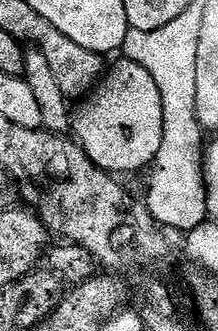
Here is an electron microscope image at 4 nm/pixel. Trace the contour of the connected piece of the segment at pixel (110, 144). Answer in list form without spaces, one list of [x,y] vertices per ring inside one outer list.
[[[136,66],[125,67],[129,68],[106,71],[103,76],[105,108],[109,117],[101,121],[101,104],[97,100],[90,99],[85,108],[85,128],[89,131],[89,141],[83,144],[85,153],[98,168],[110,174],[148,169],[156,161],[165,133],[163,98],[159,94],[159,86],[155,86],[155,78]]]

